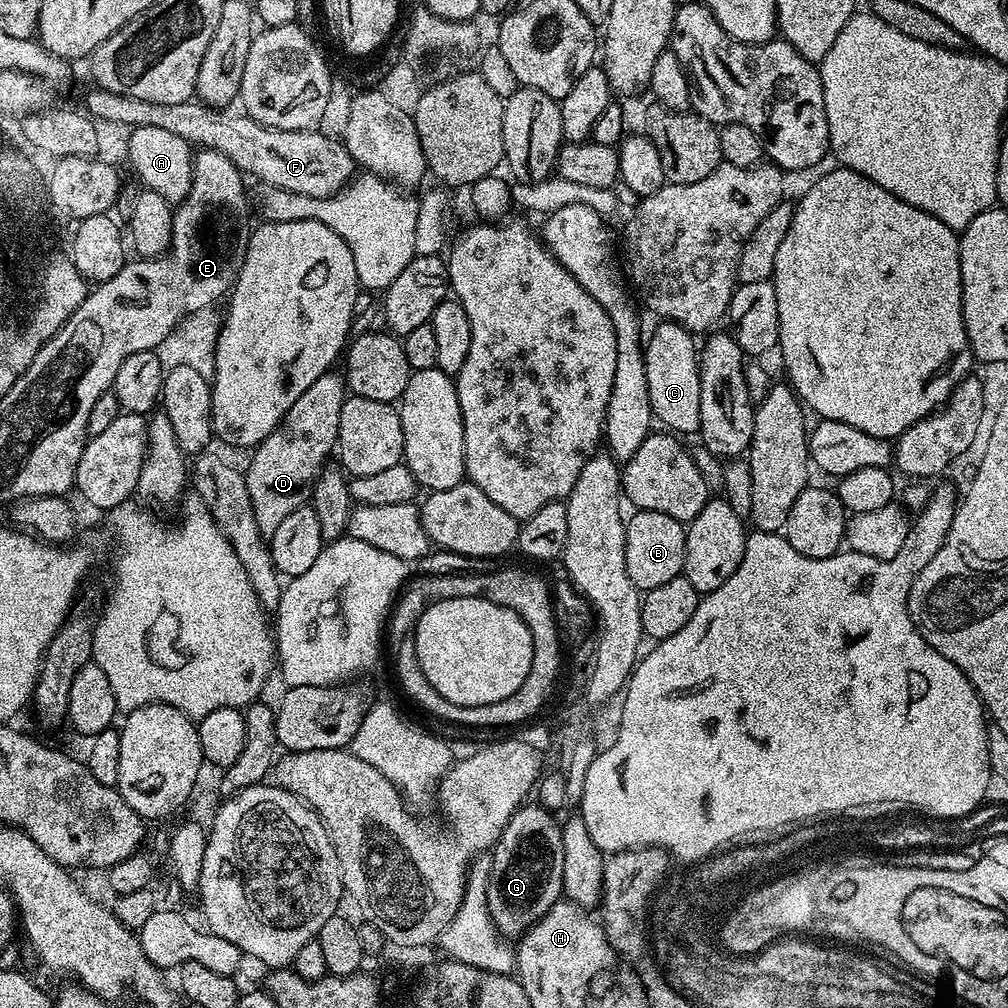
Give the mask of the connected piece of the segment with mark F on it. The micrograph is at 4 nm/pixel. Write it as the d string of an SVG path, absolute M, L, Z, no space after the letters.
M97 87L96 92L92 92L88 96L88 108L86 107L87 115L95 118L97 121L103 122L105 120L108 124L128 124L132 128L138 126L158 126L162 130L170 130L170 134L178 134L178 138L182 138L190 145L199 146L200 148L213 148L222 154L226 154L226 158L230 158L230 162L234 162L236 169L240 171L245 177L251 178L253 176L256 180L261 180L261 185L277 188L278 190L290 190L294 194L306 194L310 198L326 198L327 196L335 196L337 192L341 192L343 188L347 188L348 181L357 173L358 165L352 159L352 155L346 150L346 146L339 139L336 140L332 136L327 136L326 133L320 132L321 130L313 130L307 128L306 130L278 130L277 128L266 128L258 121L252 119L247 114L239 114L240 116L231 116L228 110L219 110L217 108L210 108L206 104L197 102L195 99L187 100L186 102L174 102L173 104L158 104L156 102L142 102L140 98L126 98L124 94L114 94L107 92L102 87Z

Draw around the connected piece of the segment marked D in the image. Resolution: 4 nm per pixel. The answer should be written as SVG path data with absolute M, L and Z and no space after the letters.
M336 370L322 373L317 380L310 382L306 394L286 410L276 428L251 453L252 461L243 475L254 521L264 538L270 538L274 530L278 530L282 518L309 503L316 479L329 463L328 455L331 452L333 455L336 448L338 422L342 418L345 399L343 375Z

